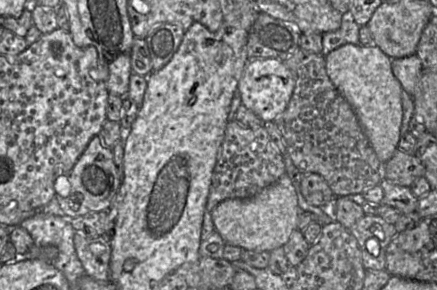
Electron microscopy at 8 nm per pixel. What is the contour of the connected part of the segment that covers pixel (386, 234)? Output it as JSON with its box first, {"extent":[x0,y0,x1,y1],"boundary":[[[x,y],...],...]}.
{"extent":[350,215,397,249],"boundary":[[[364,215],[350,229],[361,249],[369,239],[376,239],[380,248],[386,248],[397,235],[394,224],[390,224],[378,215]]]}

